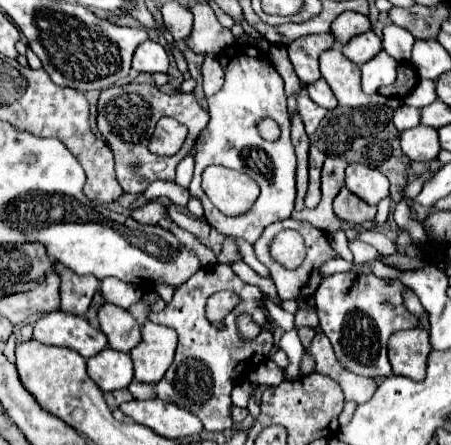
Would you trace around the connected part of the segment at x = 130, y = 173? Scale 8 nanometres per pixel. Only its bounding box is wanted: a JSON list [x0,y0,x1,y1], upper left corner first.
[97,84,209,194]

